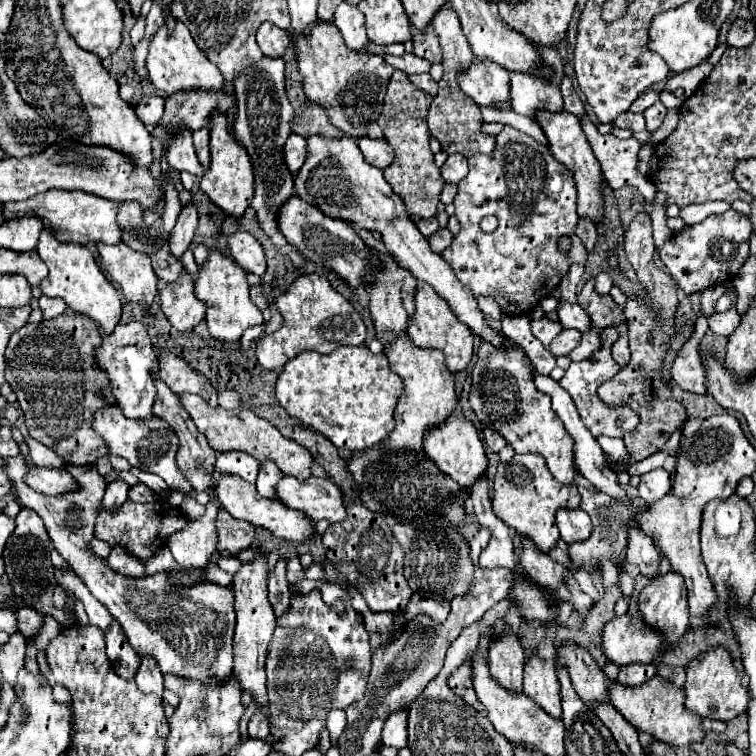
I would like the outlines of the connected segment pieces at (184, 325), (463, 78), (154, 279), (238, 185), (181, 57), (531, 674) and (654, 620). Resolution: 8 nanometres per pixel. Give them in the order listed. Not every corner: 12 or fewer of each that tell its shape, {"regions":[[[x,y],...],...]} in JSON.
{"regions":[[[192,276],[162,286],[160,306],[180,332],[206,316]],[[476,58],[458,84],[478,106],[510,96],[508,70]],[[98,244],[126,300],[152,304],[158,276],[150,256],[126,244]],[[210,116],[210,168],[202,192],[226,214],[242,216],[254,194],[250,156]],[[186,24],[162,26],[146,68],[166,94],[220,90],[218,66],[194,44]],[[530,658],[524,694],[562,718],[554,658]],[[674,570],[652,578],[638,608],[676,644],[690,624],[686,586]]]}

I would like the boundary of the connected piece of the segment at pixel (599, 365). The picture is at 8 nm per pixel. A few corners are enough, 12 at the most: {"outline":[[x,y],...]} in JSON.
{"outline":[[614,328],[590,360],[572,362],[560,386],[596,438],[622,438],[638,424],[628,406],[598,396],[618,364],[610,356]]}

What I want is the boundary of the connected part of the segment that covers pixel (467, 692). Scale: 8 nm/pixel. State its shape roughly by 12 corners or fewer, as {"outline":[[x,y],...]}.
{"outline":[[470,660],[450,678],[448,686],[472,708],[484,712],[472,688]]}

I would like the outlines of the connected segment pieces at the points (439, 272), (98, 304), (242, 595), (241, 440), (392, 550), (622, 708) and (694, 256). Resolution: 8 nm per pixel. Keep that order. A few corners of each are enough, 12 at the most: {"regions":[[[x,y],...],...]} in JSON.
{"regions":[[[354,138],[308,140],[304,202],[378,230],[398,264],[496,348],[470,288],[430,250]],[[46,228],[42,294],[64,298],[110,334],[122,302],[86,246]],[[268,566],[234,574],[234,674],[268,708],[264,660],[276,628]],[[178,396],[216,452],[244,450],[310,476],[310,452],[250,410]],[[346,504],[326,558],[372,612],[406,610],[404,550],[382,516]],[[654,676],[610,684],[614,708],[670,746],[704,738],[684,692]],[[730,208],[658,250],[686,294],[728,284],[748,258],[750,218]]]}

